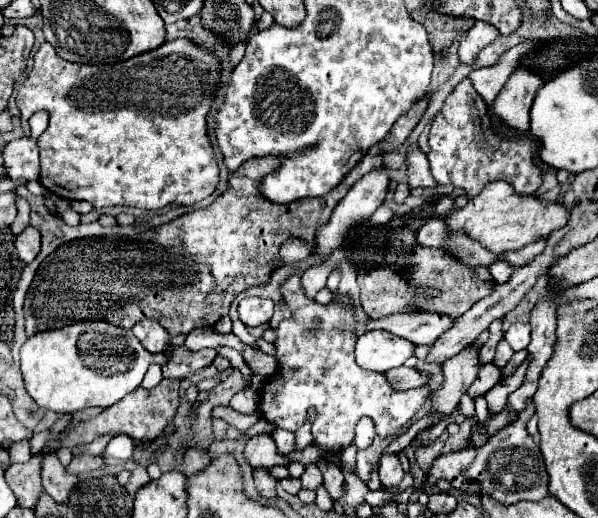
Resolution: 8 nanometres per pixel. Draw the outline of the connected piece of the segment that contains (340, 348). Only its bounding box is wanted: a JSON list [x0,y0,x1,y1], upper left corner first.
[258,270,432,454]

